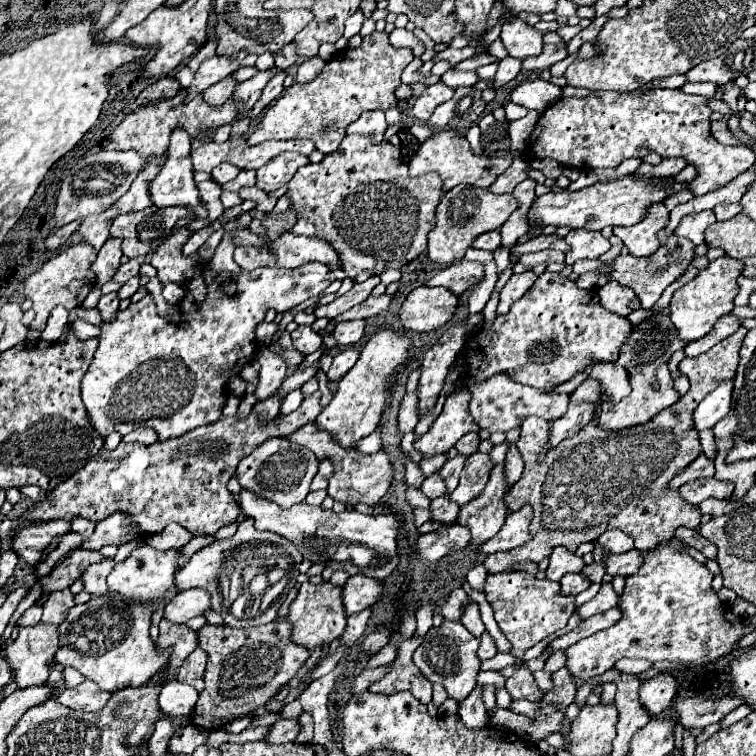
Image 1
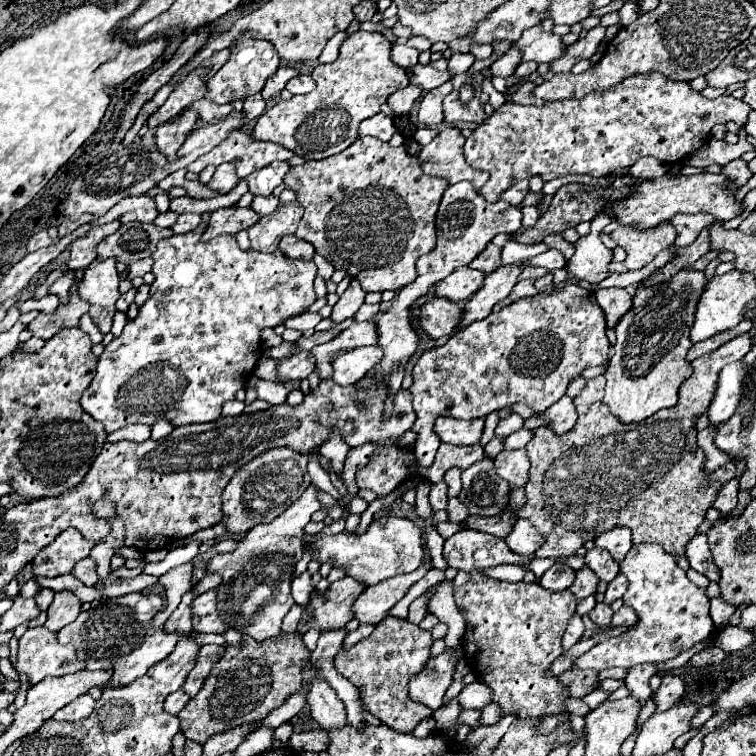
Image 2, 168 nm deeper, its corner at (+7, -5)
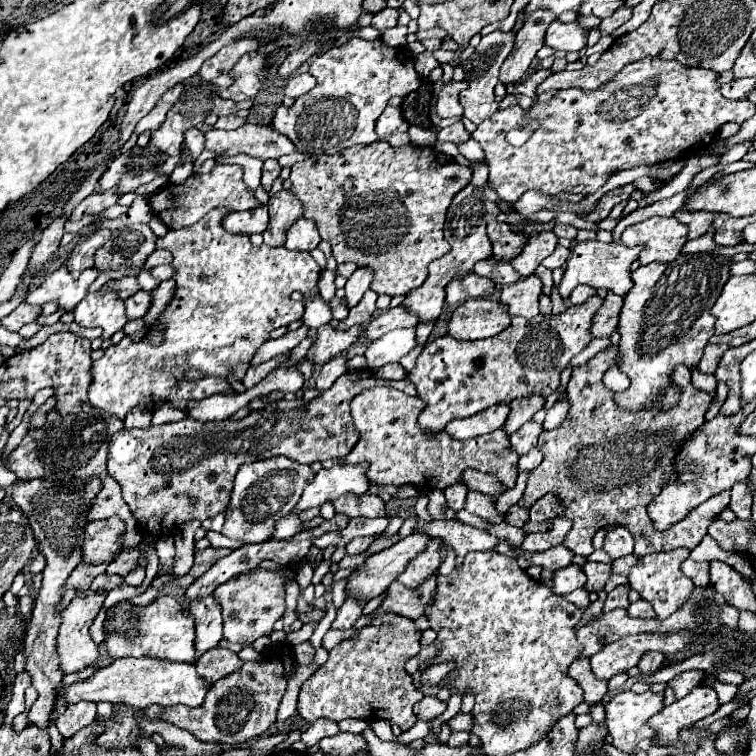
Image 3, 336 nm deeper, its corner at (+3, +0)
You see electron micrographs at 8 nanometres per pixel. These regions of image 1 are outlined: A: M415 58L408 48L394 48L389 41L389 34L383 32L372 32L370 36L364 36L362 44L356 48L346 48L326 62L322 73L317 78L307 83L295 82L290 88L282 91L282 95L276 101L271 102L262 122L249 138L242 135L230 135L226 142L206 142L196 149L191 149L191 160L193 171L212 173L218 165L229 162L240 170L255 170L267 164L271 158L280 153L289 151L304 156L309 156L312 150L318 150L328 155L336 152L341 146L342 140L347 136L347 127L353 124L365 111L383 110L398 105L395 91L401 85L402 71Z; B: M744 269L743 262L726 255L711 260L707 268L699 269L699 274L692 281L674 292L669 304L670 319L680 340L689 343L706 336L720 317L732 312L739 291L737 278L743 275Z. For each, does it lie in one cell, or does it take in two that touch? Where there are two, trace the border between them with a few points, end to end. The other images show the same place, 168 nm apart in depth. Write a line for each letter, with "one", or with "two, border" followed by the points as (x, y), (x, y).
A: two, border (247, 139), (246, 142), (249, 145), (253, 145), (268, 139), (308, 138), (315, 148)
B: one

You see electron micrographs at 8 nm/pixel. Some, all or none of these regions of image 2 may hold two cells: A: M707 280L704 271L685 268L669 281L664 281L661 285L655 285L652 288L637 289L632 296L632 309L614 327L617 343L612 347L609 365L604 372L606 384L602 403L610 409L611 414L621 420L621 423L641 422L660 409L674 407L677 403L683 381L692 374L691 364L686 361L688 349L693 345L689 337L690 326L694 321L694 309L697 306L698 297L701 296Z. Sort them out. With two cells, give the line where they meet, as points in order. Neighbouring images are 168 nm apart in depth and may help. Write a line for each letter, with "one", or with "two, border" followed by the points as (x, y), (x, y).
A: one

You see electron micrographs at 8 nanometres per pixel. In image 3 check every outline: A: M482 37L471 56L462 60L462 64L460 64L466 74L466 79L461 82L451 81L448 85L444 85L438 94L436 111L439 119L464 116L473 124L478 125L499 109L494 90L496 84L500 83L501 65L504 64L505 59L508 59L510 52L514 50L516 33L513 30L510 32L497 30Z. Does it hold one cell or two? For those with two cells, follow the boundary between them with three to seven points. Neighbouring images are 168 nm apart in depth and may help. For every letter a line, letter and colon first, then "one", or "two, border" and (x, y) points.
A: two, border (465, 80), (468, 87), (458, 95), (464, 115)

